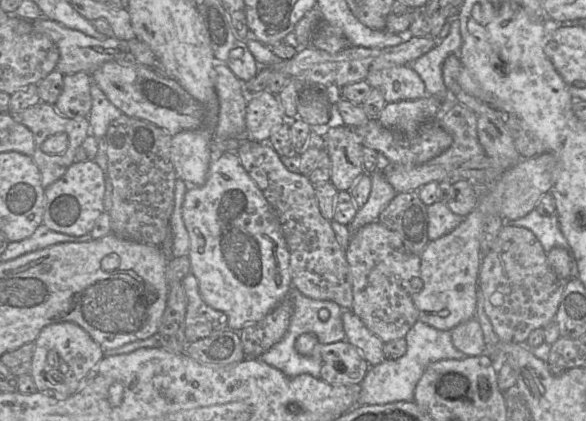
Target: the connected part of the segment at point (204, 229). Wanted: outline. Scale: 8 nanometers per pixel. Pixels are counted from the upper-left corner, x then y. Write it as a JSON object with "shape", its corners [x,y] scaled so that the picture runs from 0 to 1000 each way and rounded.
{"shape":[[[384,361],[379,363],[377,371],[363,371],[350,437],[340,444],[329,444],[319,451],[316,461],[311,487],[311,520],[324,572],[321,601],[326,632],[324,648],[328,648],[336,663],[341,703],[346,715],[363,734],[377,739],[387,748],[391,784],[408,791],[416,774],[444,762],[491,701],[498,684],[493,634],[493,594],[480,537],[449,458],[415,399],[404,371],[404,361]]]}

